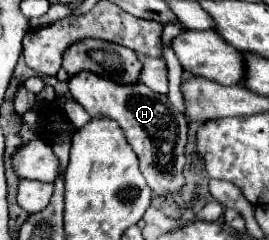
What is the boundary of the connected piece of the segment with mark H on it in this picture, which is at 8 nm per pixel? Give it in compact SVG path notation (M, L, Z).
M80 73L78 77L72 77L68 85L74 101L78 101L90 117L108 117L120 125L126 141L138 155L140 171L154 195L172 195L184 187L188 123L184 115L172 107L166 95L148 89L144 83L118 85L94 73Z

